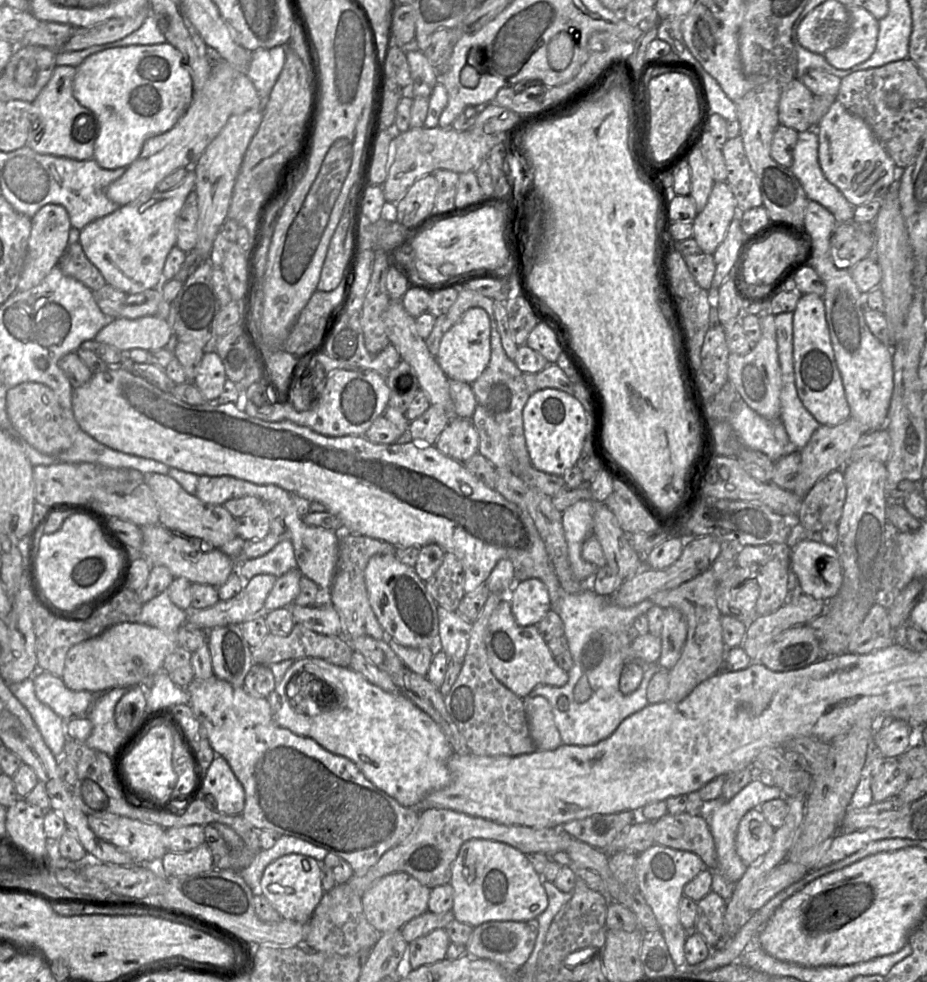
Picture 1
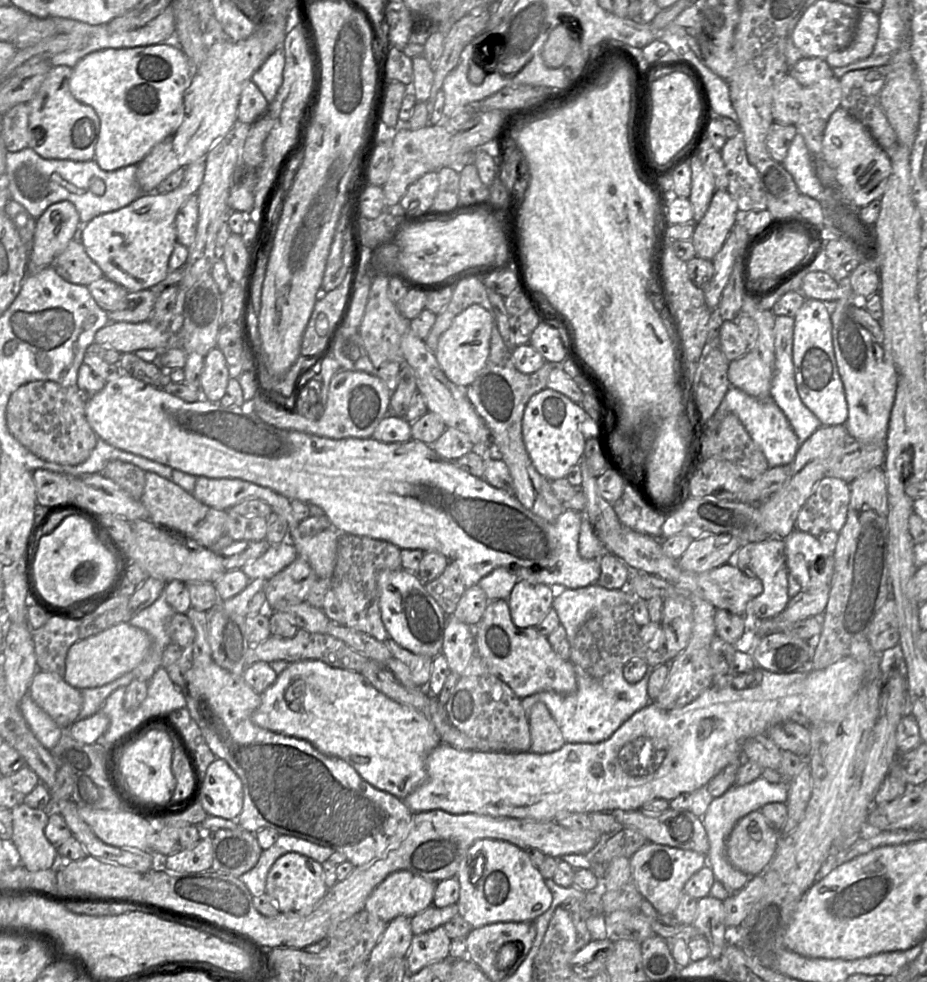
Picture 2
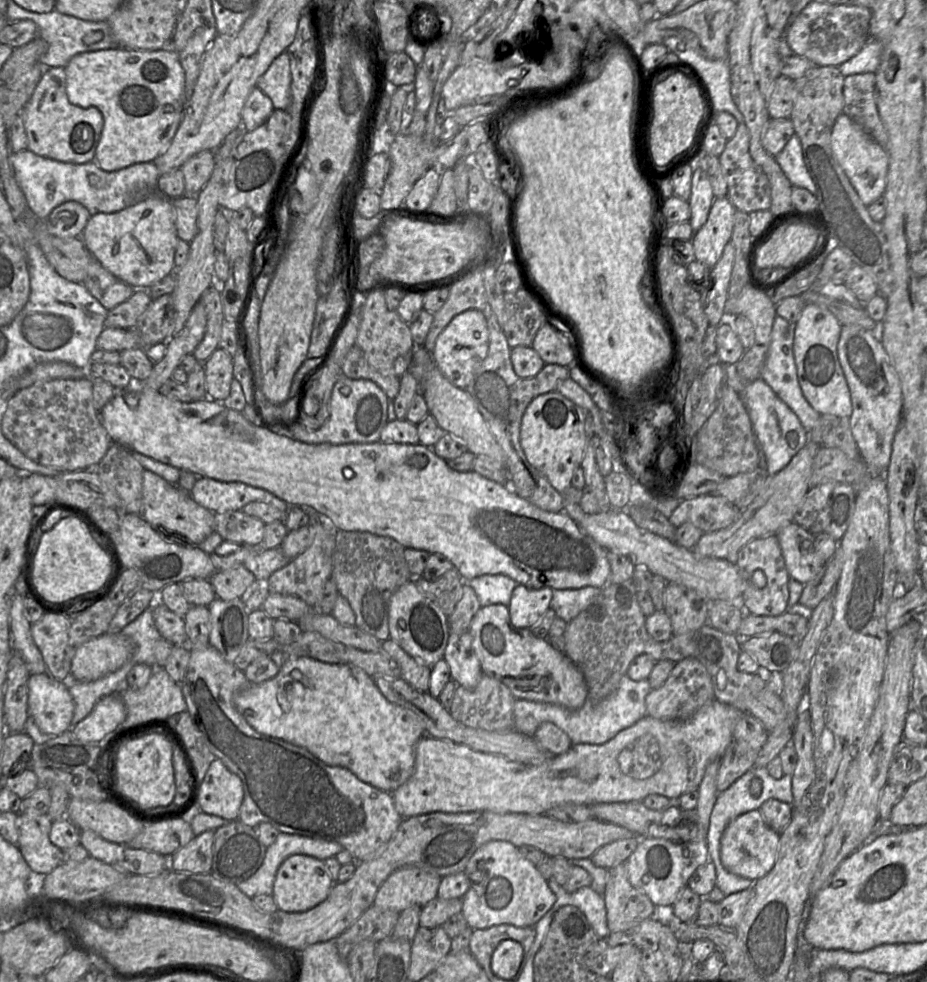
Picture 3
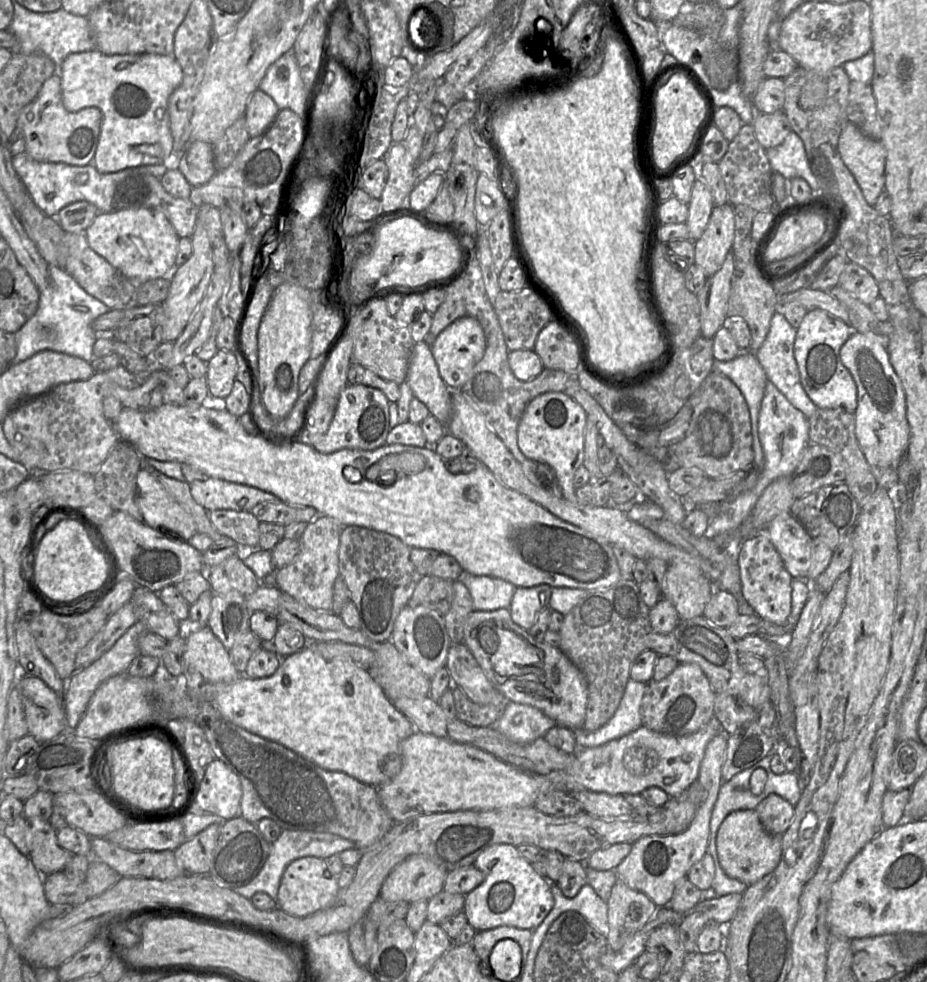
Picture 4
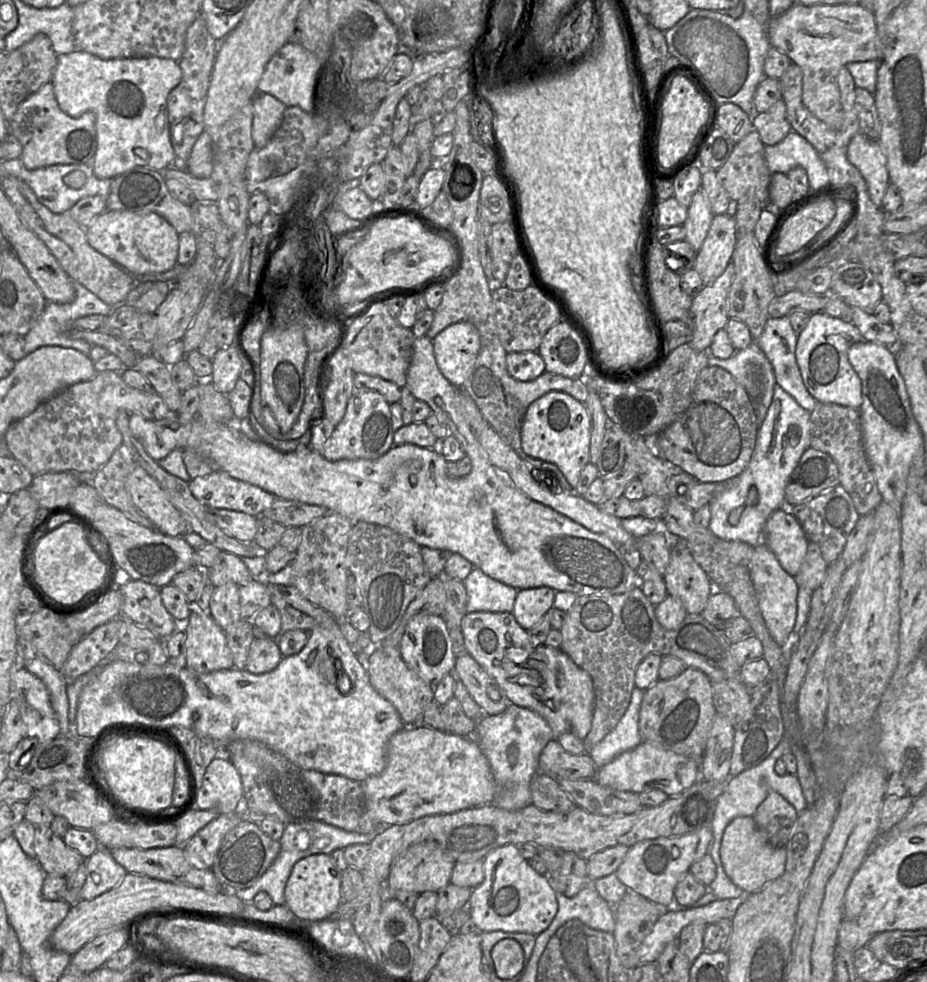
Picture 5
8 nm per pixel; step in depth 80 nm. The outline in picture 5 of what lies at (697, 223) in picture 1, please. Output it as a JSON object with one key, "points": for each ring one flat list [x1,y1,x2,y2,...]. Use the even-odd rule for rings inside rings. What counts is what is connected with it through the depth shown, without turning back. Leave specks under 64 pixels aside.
{"points":[[732,213,714,215,693,267,704,286,712,284,724,272,731,262,736,242,737,228]]}

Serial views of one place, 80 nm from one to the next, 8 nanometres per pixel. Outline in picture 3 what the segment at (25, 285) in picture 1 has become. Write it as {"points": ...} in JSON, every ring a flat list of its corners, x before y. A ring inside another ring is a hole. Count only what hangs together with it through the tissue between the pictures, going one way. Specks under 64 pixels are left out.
{"points":[[68,201,54,208,45,222,50,234,59,238,75,238,81,235,90,216,82,204]]}

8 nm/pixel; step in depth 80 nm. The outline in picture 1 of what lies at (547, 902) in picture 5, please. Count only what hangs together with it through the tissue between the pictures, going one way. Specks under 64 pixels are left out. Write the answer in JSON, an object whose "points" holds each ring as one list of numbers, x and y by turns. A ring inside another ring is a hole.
{"points":[[471,839,464,842,458,852,458,855,451,866,451,879,449,882,454,890,452,911,456,920,469,924,472,927,476,927,487,921,526,921,537,918,542,912,544,912,548,906,548,896,542,885,542,875,539,875,526,854,520,850,502,842,486,840,486,839]]}

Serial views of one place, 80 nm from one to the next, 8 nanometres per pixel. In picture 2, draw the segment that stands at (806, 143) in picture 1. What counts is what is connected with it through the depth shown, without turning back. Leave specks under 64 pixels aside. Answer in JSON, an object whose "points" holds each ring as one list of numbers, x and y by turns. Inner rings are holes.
{"points":[[796,134,781,164,792,176,800,194,819,202,823,200,823,188,814,174,811,156,801,134]]}

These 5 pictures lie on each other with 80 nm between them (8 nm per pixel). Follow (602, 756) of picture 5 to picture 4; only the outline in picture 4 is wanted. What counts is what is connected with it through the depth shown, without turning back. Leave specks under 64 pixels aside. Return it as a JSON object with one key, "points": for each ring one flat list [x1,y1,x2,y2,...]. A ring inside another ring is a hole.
{"points":[[630,678,618,709,604,726,592,732,584,728,572,730,578,748,598,747,639,729,643,725,641,705,646,689,646,683]]}

